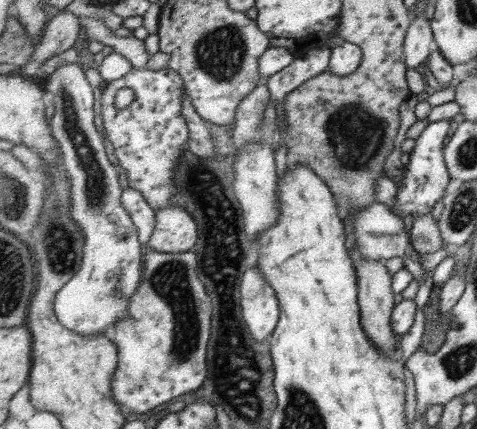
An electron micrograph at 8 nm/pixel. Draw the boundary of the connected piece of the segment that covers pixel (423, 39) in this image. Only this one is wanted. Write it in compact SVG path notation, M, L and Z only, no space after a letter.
M416 16L406 35L405 62L409 68L422 70L434 52L436 40L428 16Z

